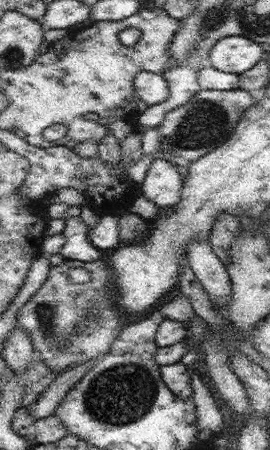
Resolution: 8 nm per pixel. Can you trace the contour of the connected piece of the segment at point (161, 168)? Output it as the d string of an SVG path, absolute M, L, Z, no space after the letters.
M153 158L142 181L142 194L159 208L174 207L181 199L183 181L173 163L163 158Z

